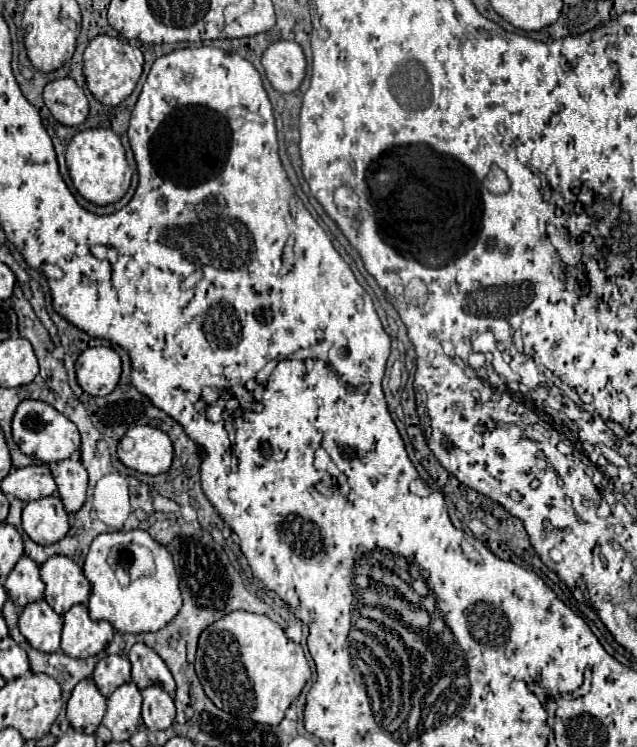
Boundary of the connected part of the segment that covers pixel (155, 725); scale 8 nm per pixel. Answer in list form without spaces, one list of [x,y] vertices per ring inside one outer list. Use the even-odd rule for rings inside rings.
[[[156,685],[144,689],[142,697],[144,697],[142,719],[144,719],[146,727],[150,731],[168,729],[174,723],[174,717],[176,717],[176,709],[174,709],[172,697],[164,689],[160,689]]]

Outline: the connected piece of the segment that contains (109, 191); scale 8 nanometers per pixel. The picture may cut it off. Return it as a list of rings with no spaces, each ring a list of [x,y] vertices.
[[[88,129],[72,137],[66,151],[66,165],[76,191],[90,203],[108,205],[124,197],[130,187],[132,171],[124,157],[124,147],[118,135],[110,129]]]

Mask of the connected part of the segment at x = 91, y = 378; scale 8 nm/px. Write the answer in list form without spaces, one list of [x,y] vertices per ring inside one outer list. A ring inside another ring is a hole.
[[[106,345],[90,347],[76,359],[78,385],[92,397],[110,395],[120,379],[120,355]]]

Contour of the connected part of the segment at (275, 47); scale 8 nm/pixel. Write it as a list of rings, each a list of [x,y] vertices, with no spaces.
[[[294,41],[272,43],[262,55],[262,65],[266,69],[268,81],[280,93],[296,91],[306,75],[306,59],[302,47]]]

